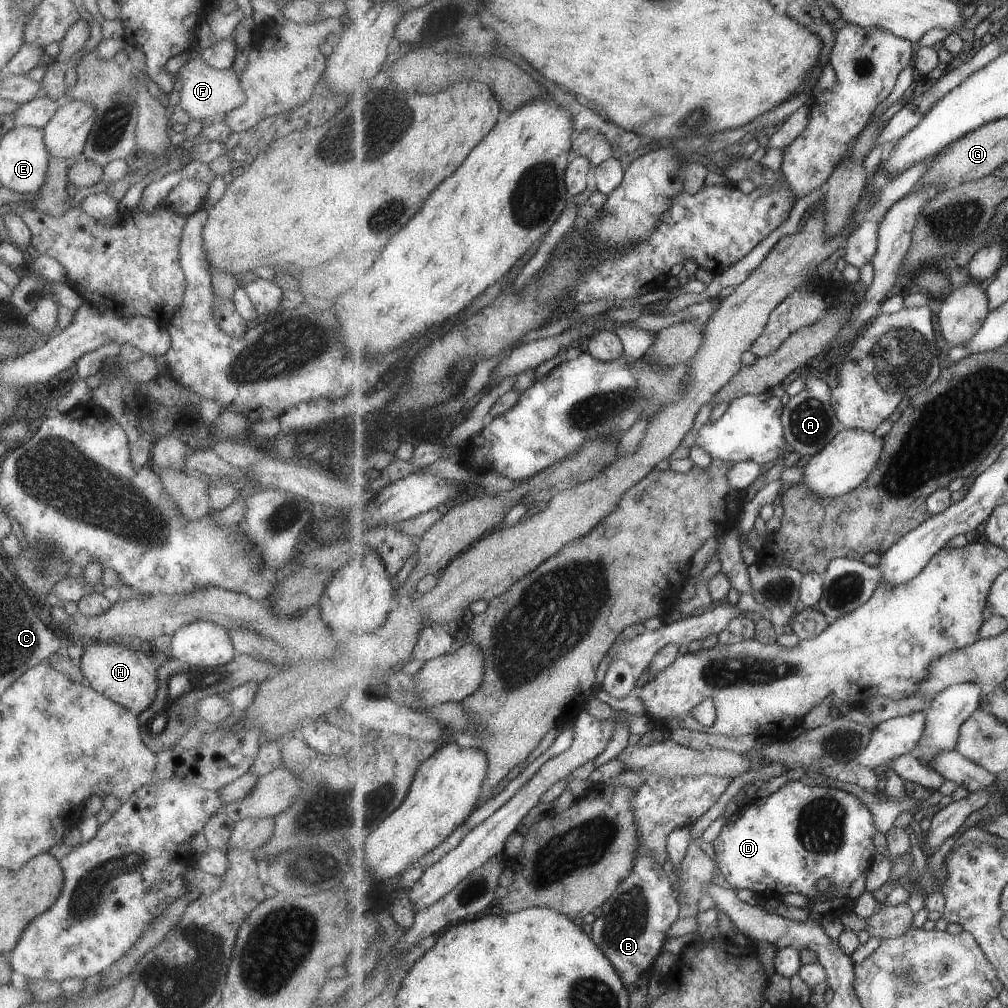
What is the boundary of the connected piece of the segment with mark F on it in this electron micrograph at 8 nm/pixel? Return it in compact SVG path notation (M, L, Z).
M197 56L197 58L189 58L176 74L179 74L179 82L181 82L178 105L189 115L191 121L202 122L202 126L207 126L205 123L207 119L216 115L225 116L227 112L243 106L245 102L243 90L239 88L239 76L235 74L233 68L212 69L200 56Z

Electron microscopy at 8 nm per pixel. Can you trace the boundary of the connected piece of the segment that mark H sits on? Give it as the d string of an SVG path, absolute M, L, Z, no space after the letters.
M93 642L91 645L83 649L79 659L79 668L85 677L89 688L96 690L99 694L106 696L109 700L116 702L119 706L126 708L137 716L146 708L151 706L155 694L157 694L157 668L153 666L153 662L149 660L150 651L147 647L143 649L129 649L116 643L99 643Z

